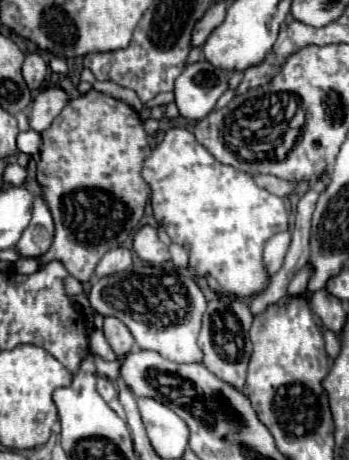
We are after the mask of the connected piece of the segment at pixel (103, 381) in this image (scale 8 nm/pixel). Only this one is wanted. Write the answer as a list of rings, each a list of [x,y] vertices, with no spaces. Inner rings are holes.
[[[99,376],[99,378],[97,378],[97,392],[103,396],[103,400],[105,400],[105,402],[109,402],[111,398],[115,398],[115,396],[117,396],[115,386],[113,386],[105,376]]]

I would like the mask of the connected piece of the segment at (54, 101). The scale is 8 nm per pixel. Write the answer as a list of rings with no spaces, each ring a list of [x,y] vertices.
[[[47,88],[39,92],[29,108],[29,124],[35,132],[43,132],[59,116],[71,98],[61,88]]]

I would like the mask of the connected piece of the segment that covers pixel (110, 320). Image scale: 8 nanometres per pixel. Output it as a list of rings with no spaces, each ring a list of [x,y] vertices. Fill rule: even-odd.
[[[107,316],[107,318],[105,318],[105,324],[103,324],[103,332],[105,332],[105,338],[107,338],[107,342],[111,344],[113,352],[115,352],[119,358],[125,356],[125,354],[129,354],[129,352],[133,350],[135,340],[133,340],[129,328],[127,328],[121,320],[117,320],[117,318],[113,318],[113,316]]]

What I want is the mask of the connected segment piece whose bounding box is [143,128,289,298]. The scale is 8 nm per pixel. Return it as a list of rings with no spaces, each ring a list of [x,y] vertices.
[[[171,128],[165,132],[163,142],[157,144],[143,164],[143,178],[151,188],[151,204],[157,222],[165,226],[173,242],[185,242],[189,246],[189,268],[207,280],[211,278],[211,290],[217,288],[219,294],[249,298],[267,288],[269,276],[263,266],[263,246],[273,234],[287,230],[289,212],[283,198],[255,186],[247,172],[235,170],[211,158],[211,154],[195,142],[195,136],[183,128]]]

